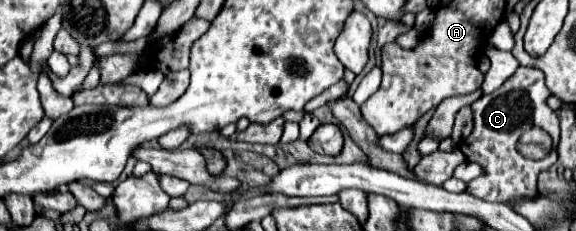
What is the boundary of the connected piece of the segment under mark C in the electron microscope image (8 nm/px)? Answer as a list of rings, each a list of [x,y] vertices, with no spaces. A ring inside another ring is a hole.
[[[519,66],[517,72],[495,92],[481,96],[471,104],[473,110],[473,130],[459,144],[459,150],[467,160],[477,162],[483,168],[483,174],[471,180],[467,192],[487,200],[487,202],[509,202],[513,198],[531,198],[537,194],[537,176],[541,170],[549,168],[557,160],[557,140],[559,140],[559,118],[547,106],[547,98],[551,92],[545,86],[545,76],[537,68]],[[539,126],[553,140],[553,150],[543,160],[529,160],[517,152],[517,140],[527,128]]]

